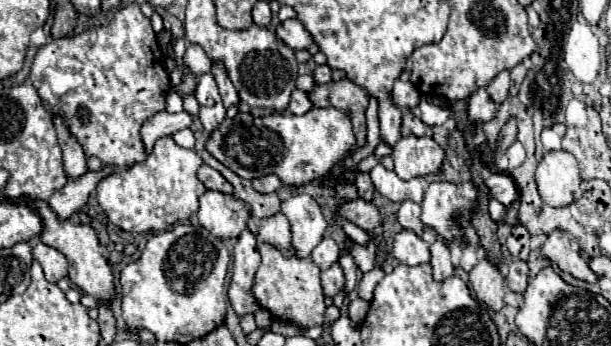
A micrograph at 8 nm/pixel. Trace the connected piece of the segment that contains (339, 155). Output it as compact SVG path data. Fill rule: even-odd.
M313 108L303 116L291 112L275 112L271 116L255 118L251 114L237 114L211 134L207 150L241 178L253 180L265 174L277 174L287 186L303 186L305 182L327 176L355 146L351 118L337 108Z

